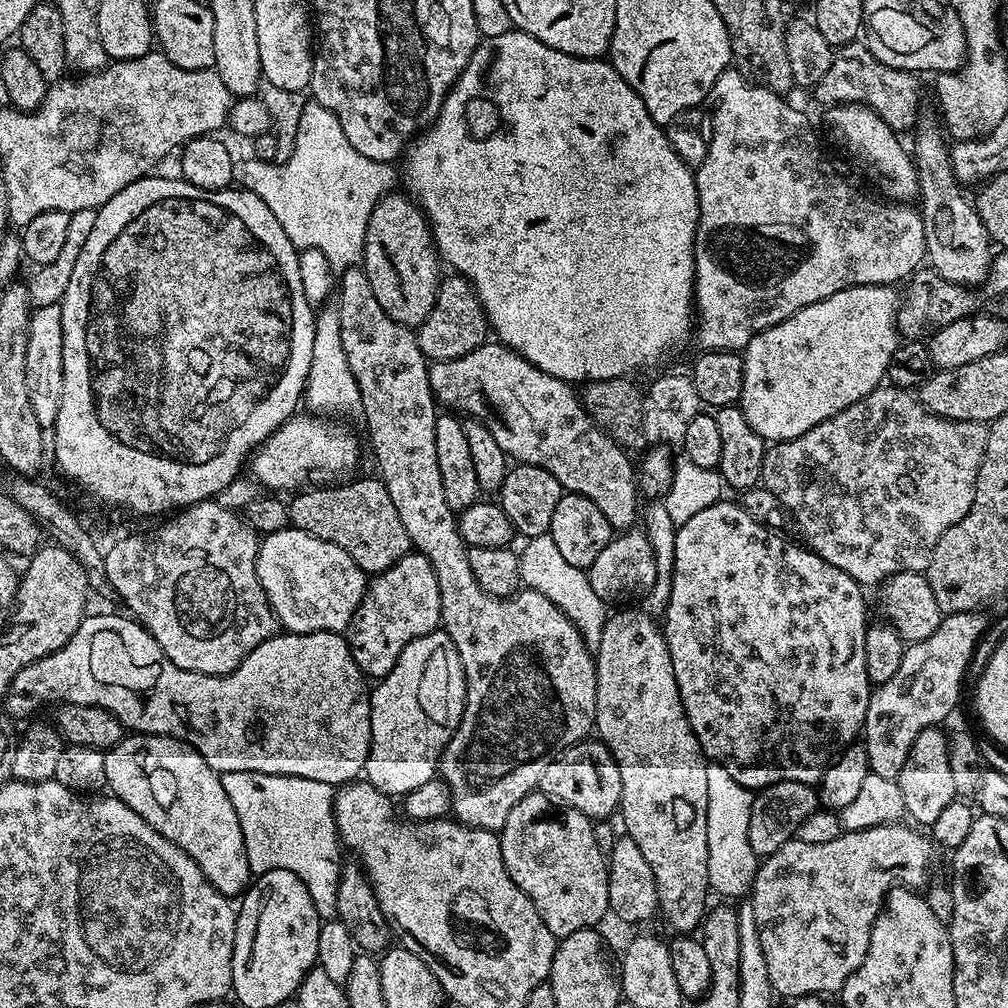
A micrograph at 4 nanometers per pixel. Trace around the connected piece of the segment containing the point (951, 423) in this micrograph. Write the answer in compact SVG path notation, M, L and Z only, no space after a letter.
M881 386L866 394L866 398L854 402L854 406L846 406L846 410L818 422L818 426L806 430L806 434L793 440L773 443L765 451L760 479L762 487L770 494L776 495L790 513L791 519L796 519L796 524L804 535L803 543L811 551L830 562L830 566L846 570L846 574L850 574L850 578L854 578L862 586L876 583L879 585L899 572L923 573L930 562L930 554L934 554L934 546L938 546L938 538L942 538L942 534L946 534L946 530L950 530L954 522L962 522L962 518L966 518L974 502L974 486L987 441L988 430L985 425L973 420L947 420L936 416L930 409L922 407L919 399L911 391L895 386Z

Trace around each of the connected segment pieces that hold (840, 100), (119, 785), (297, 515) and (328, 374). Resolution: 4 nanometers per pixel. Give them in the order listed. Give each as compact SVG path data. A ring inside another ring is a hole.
M853 42L843 48L835 49L830 70L818 82L814 89L816 100L823 106L833 104L865 104L874 110L897 134L915 129L920 112L920 84L913 73L886 66L874 58L867 43ZM917 115L917 116L916 116Z
M128 734L104 752L104 765L111 795L130 806L162 838L190 854L222 895L236 898L247 889L248 859L234 802L222 790L220 773L206 766L198 750L169 736Z
M378 478L356 479L349 479L339 486L312 486L297 491L293 495L296 497L287 501L288 522L291 527L309 532L314 538L342 546L365 574L385 572L408 555L408 535L384 483Z
M324 306L315 313L314 354L310 358L308 383L304 386L303 403L307 411L324 418L346 418L361 411L358 382L346 362L346 349L342 346L342 322L338 322L335 307Z

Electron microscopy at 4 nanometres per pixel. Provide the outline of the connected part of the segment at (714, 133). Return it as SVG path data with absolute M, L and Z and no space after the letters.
M732 66L714 82L707 98L712 104L708 153L694 172L700 207L694 242L694 320L708 350L740 352L771 324L838 290L867 284L899 285L899 280L907 281L925 263L928 254L919 211L904 202L871 200L843 180L816 149L811 122L784 100L781 93L752 83Z

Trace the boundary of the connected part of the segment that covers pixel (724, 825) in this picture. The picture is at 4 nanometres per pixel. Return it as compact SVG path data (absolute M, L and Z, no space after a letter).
M709 763L706 770L706 850L708 851L708 886L720 898L747 897L756 877L758 857L750 846L750 816L753 789L734 782L720 764Z

